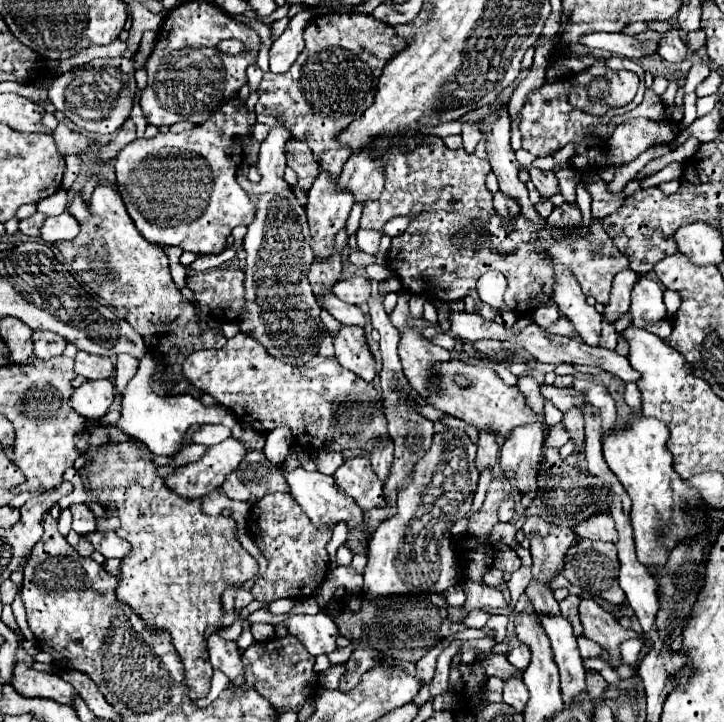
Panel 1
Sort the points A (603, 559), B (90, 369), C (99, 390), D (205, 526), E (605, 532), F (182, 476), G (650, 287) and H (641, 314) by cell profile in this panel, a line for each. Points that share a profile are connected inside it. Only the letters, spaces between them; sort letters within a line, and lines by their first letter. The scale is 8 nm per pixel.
A
B
C
D
E
F
G H

